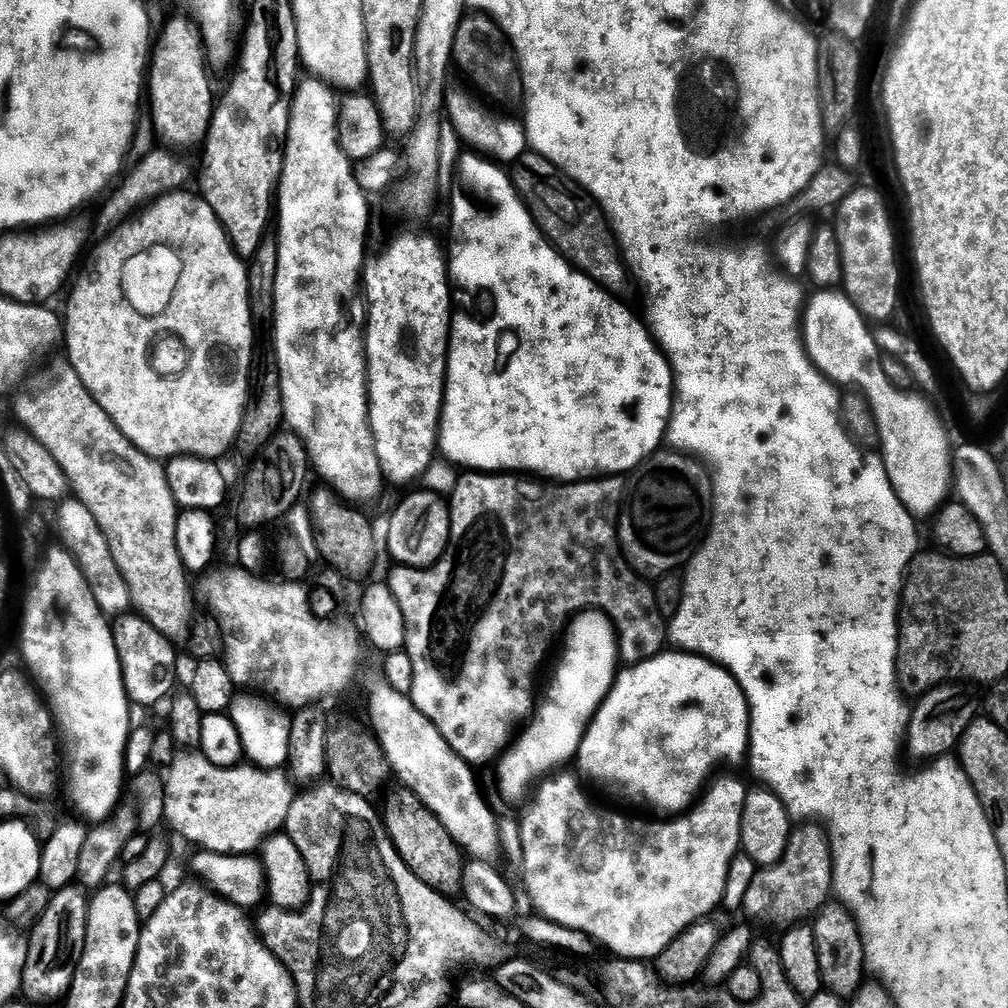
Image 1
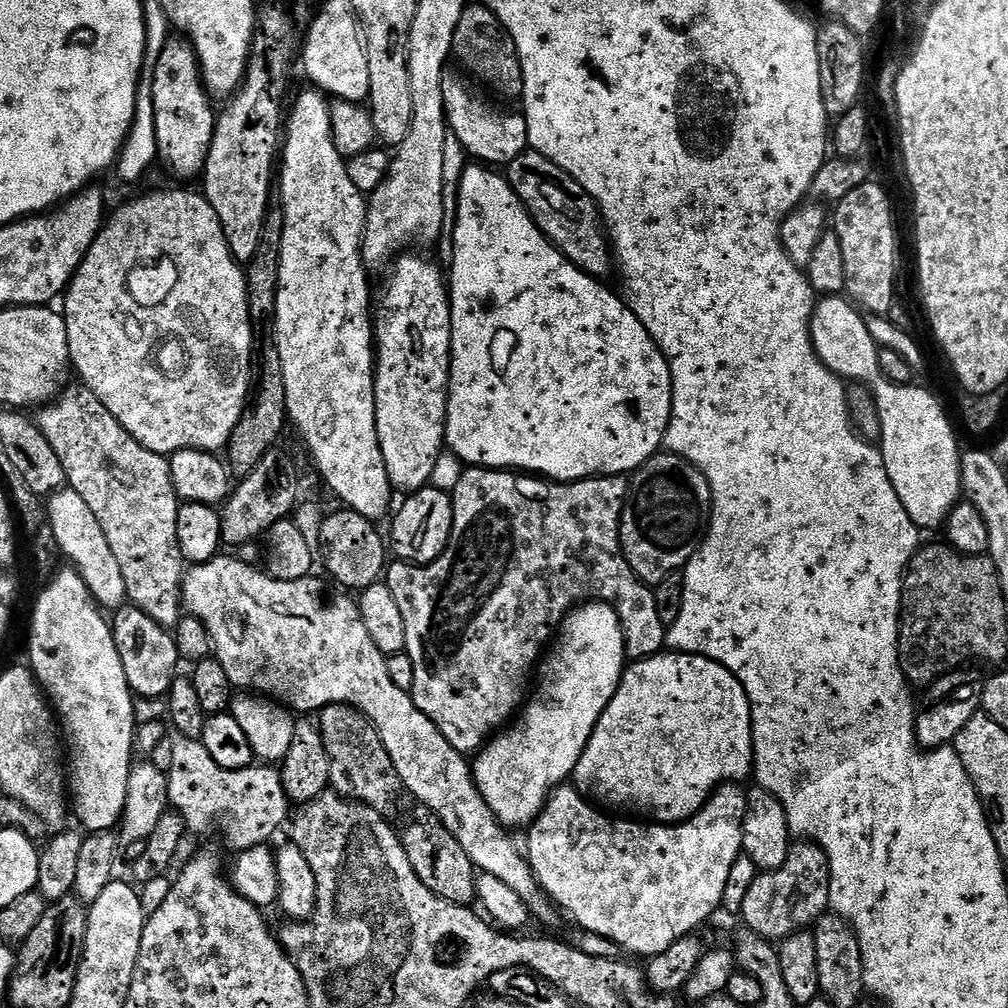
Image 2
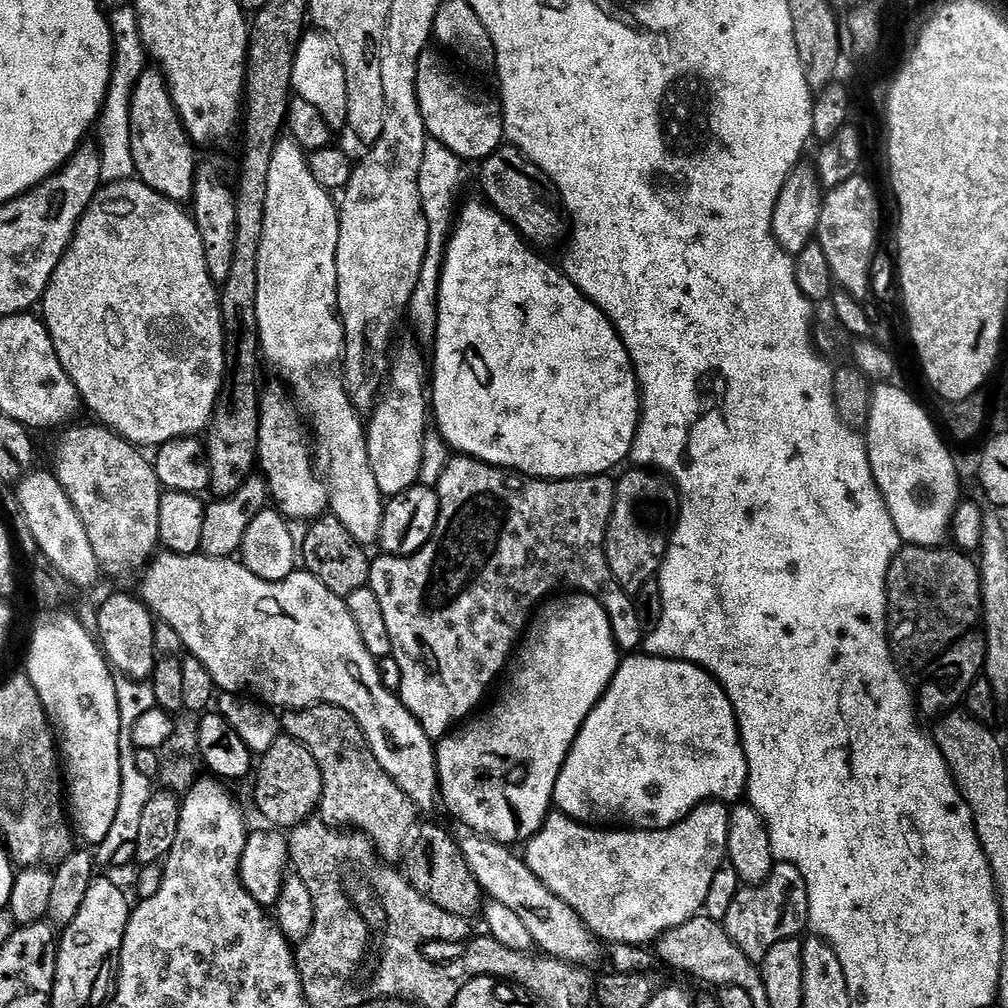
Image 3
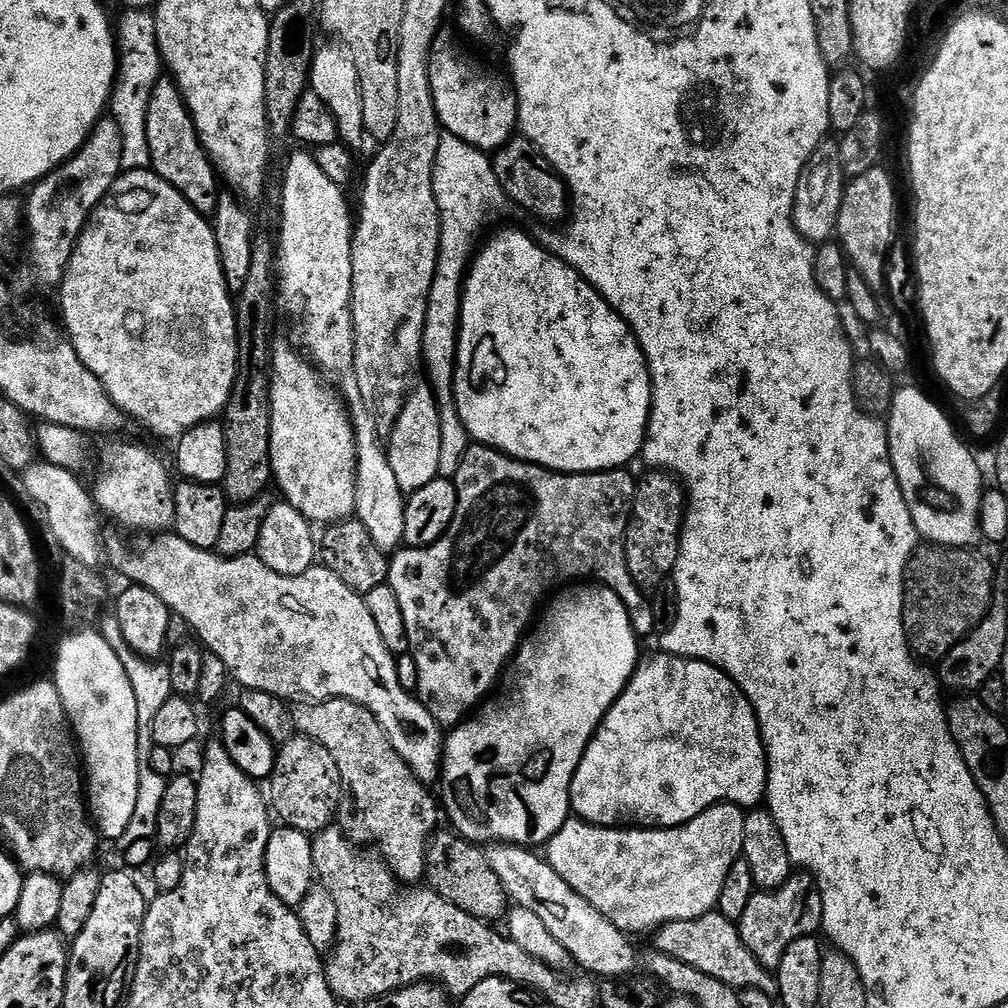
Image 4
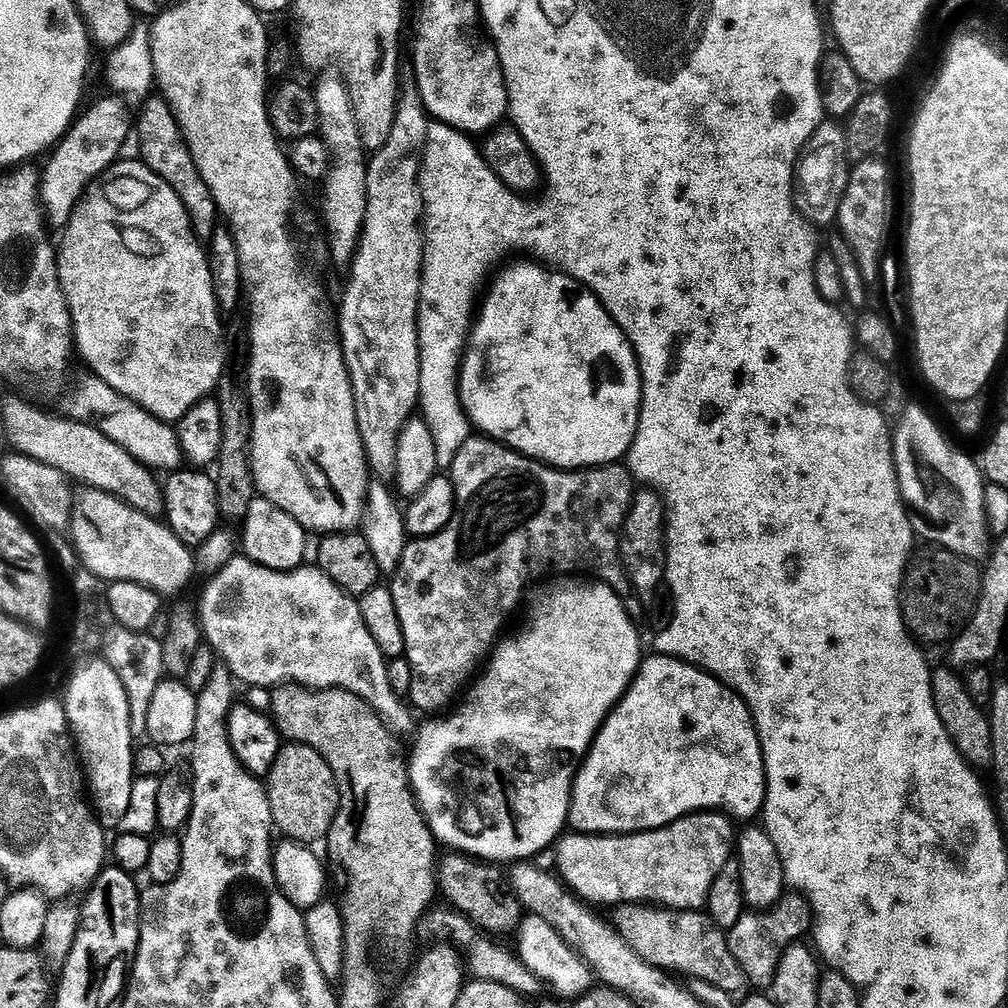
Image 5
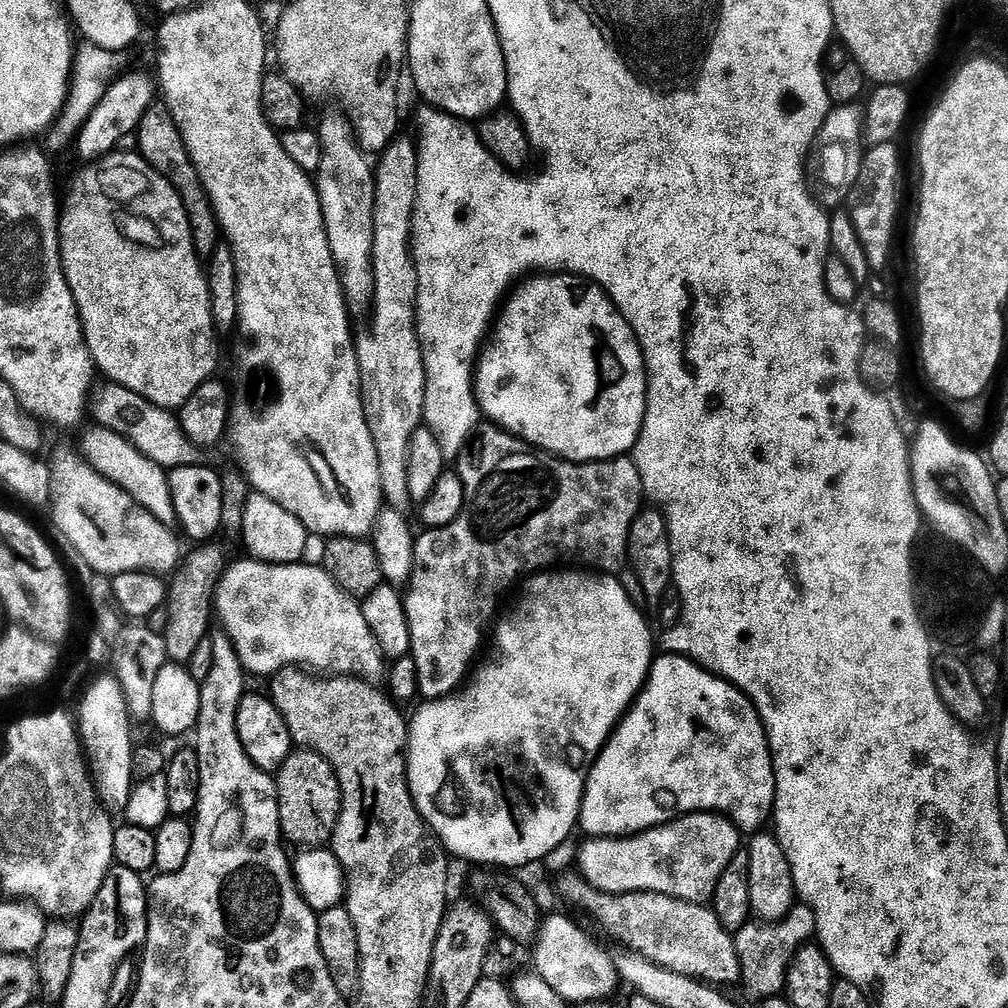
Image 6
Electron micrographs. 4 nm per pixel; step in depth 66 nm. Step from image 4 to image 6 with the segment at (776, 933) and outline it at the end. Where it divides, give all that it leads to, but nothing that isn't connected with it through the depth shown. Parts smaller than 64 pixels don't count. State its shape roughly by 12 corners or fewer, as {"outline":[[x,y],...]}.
{"outline":[[803,902],[734,933],[743,986],[781,995],[815,936]]}

